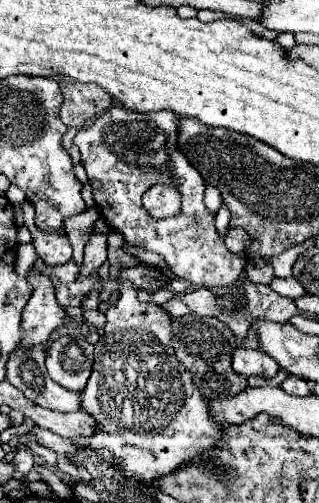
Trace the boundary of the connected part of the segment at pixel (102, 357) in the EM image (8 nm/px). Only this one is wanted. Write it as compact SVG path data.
M122 281L118 289L120 299L114 307L108 307L106 311L104 333L94 345L92 375L88 379L86 389L80 395L82 411L88 411L88 415L96 419L98 429L92 437L62 439L49 430L40 428L36 429L36 441L64 455L72 455L72 451L78 451L80 447L88 447L92 451L108 451L122 473L136 475L142 479L146 487L152 487L154 479L178 471L178 467L184 467L186 463L194 461L206 451L214 451L218 443L224 439L224 427L216 425L216 419L210 419L208 399L198 391L192 373L176 359L172 347L172 321L164 313L164 309L154 303L140 303L136 299L132 283L128 281Z

